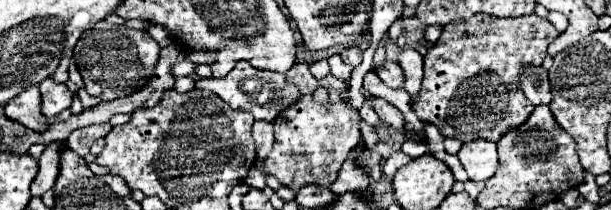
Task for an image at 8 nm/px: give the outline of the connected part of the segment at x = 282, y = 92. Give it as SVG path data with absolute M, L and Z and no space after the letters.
M239 61L221 79L215 79L215 77L197 79L195 87L197 89L207 89L207 91L219 95L233 109L249 111L255 119L261 119L261 121L273 121L289 103L293 103L293 99L297 99L297 87L287 83L285 75L277 75L273 71L257 71L249 63L245 63L245 61Z

